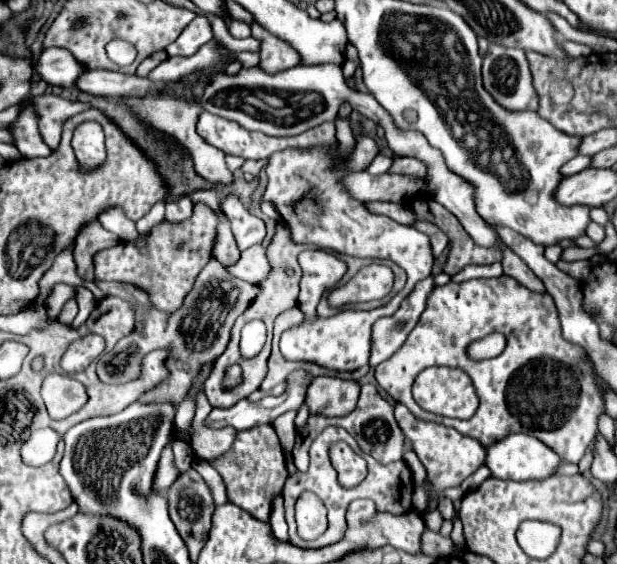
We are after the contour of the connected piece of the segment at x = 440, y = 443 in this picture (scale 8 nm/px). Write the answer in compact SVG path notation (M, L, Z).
M401 402L395 404L395 418L397 418L403 434L407 436L407 440L411 440L411 446L413 446L415 454L419 456L419 460L427 468L429 480L433 482L437 492L443 492L449 486L459 486L467 476L471 476L479 466L485 464L487 450L475 438L463 436L463 434L459 434L451 428L439 426L435 422L419 422L407 410L407 406L403 406Z

